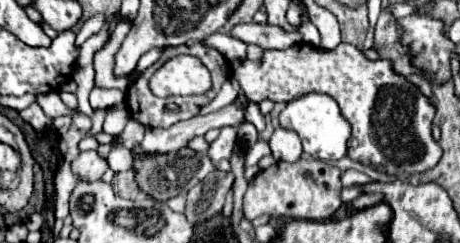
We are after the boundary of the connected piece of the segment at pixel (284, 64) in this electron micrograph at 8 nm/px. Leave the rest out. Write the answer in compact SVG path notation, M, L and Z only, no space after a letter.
M306 43L284 51L264 51L260 61L244 59L232 71L232 77L254 103L264 99L288 103L306 93L330 95L352 125L348 157L380 173L394 177L420 175L442 157L442 147L432 137L434 107L430 101L404 77L398 77L390 69L390 61L370 61L350 43L340 43L330 53Z

